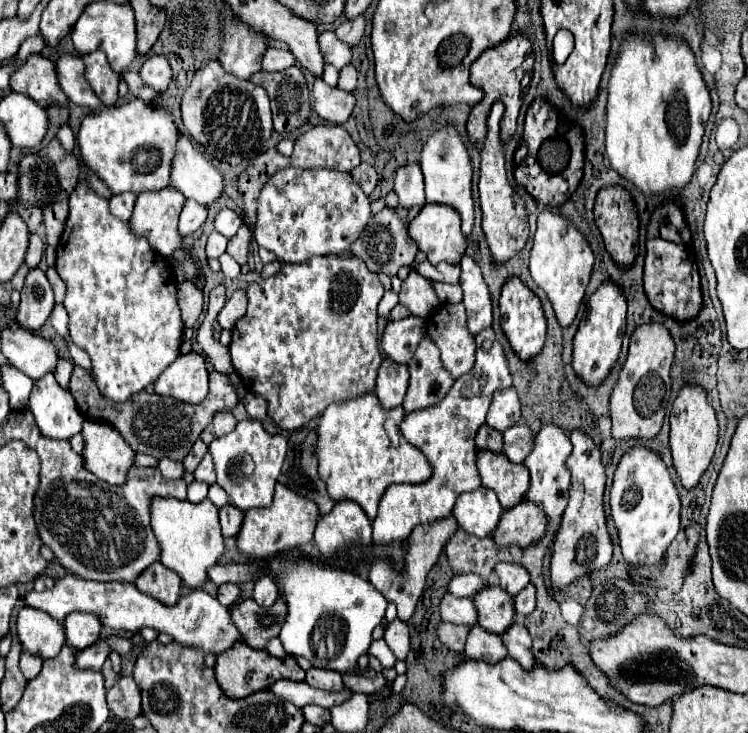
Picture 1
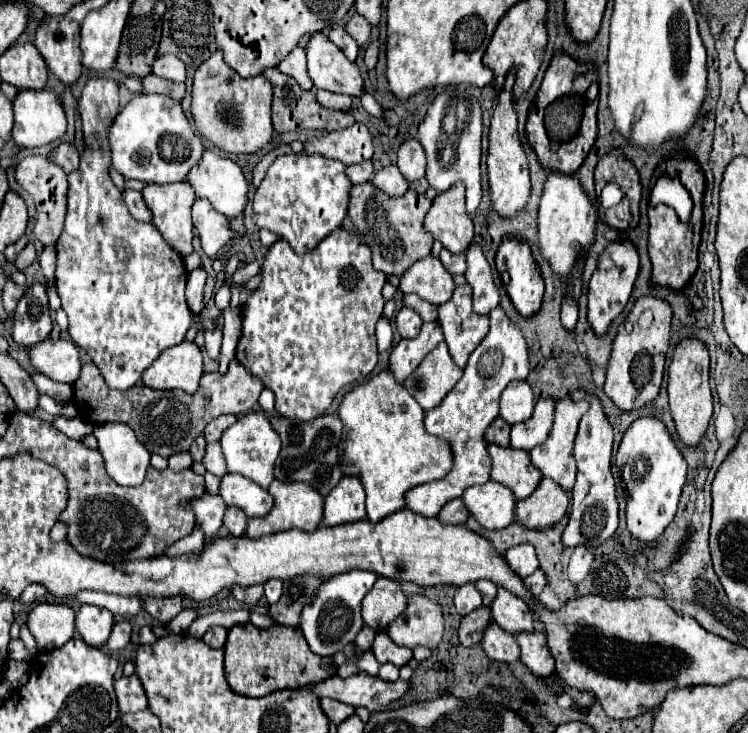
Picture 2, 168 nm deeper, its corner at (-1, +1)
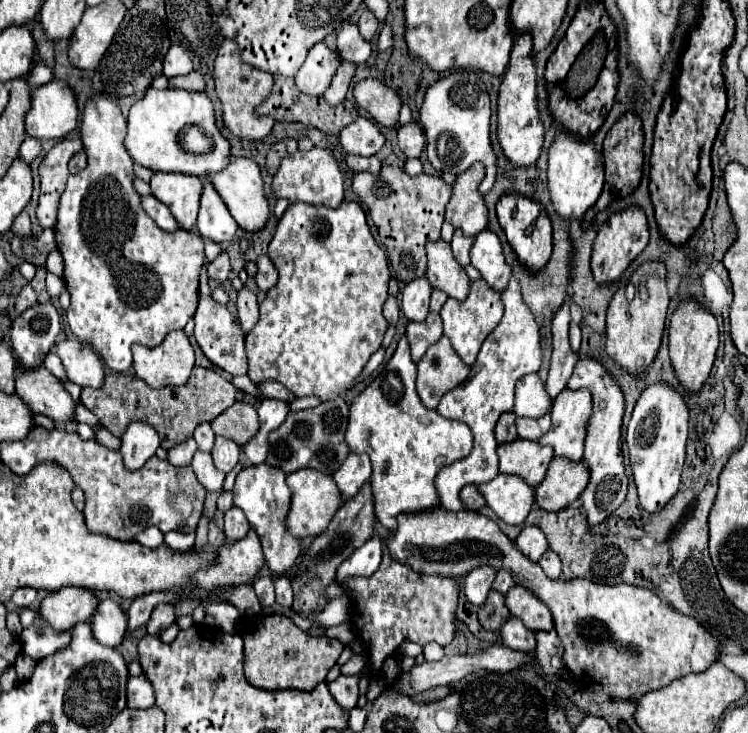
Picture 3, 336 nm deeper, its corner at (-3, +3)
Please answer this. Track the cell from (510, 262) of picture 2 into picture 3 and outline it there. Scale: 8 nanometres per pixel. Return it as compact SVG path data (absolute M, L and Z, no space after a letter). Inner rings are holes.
M507 195L497 203L497 217L519 263L527 269L527 273L539 273L539 269L547 265L551 257L551 221L547 217L547 211L527 197Z

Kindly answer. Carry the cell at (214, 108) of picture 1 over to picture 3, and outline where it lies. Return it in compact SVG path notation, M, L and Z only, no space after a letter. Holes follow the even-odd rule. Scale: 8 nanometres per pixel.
M225 39L219 47L215 67L213 67L213 81L215 81L217 99L221 101L223 125L231 135L257 141L271 133L271 127L275 121L269 115L261 115L257 109L273 89L273 75L267 71L257 71L257 69L241 63L239 49L229 39Z

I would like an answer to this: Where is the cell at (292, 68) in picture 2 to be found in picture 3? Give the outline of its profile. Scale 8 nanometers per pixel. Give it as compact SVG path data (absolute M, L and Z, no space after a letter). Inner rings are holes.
M317 43L307 51L307 59L301 69L295 73L295 85L307 95L323 95L337 65L339 53L335 59L335 51L325 43Z

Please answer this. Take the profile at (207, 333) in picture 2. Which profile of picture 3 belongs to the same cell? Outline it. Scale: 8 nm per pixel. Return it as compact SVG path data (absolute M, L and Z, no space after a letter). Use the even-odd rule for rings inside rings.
M206 261L202 266L199 291L201 291L201 299L199 299L199 307L195 313L195 341L199 343L201 351L207 355L207 359L225 369L231 375L247 375L247 355L245 355L245 335L237 323L237 317L231 315L231 311L225 305L217 305L215 301L211 301L211 291L209 291Z

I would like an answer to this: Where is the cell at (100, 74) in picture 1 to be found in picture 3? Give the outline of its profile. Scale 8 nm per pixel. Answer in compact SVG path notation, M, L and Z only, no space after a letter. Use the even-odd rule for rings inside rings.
M93 95L91 99L87 99L85 107L83 107L83 117L81 117L81 141L83 141L83 149L87 153L87 167L83 171L79 171L77 175L71 175L67 181L67 187L61 195L61 207L59 207L59 221L55 227L55 239L57 239L57 247L59 253L63 255L65 261L65 285L67 291L71 295L71 305L67 309L67 321L71 331L75 333L75 337L79 341L83 341L85 345L89 345L95 353L99 353L99 357L105 361L105 365L109 369L113 369L115 373L127 373L133 365L133 345L145 345L145 347L157 347L159 343L163 343L163 339L167 337L167 333L171 331L179 331L187 325L187 321L195 315L195 305L197 305L197 289L199 289L199 271L201 265L205 261L205 253L203 253L203 239L199 235L193 235L189 231L163 231L155 225L155 221L151 217L147 217L147 213L141 209L139 205L139 193L133 189L133 161L127 155L125 147L123 147L123 137L125 137L125 129L127 129L127 121L117 105L117 101L109 99L107 95Z

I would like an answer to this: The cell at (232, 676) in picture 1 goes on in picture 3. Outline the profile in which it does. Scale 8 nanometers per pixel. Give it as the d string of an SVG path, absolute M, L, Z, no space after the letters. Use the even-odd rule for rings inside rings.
M249 615L239 625L245 643L245 677L259 689L301 689L311 691L327 679L329 669L337 663L343 643L329 637L309 637L285 615Z

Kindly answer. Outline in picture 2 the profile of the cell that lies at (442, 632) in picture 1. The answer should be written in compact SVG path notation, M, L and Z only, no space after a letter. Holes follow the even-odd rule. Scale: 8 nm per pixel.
M477 607L475 611L471 611L469 615L465 615L461 619L459 625L459 641L463 645L477 645L481 643L481 637L485 633L485 629L491 623L491 609L489 607Z

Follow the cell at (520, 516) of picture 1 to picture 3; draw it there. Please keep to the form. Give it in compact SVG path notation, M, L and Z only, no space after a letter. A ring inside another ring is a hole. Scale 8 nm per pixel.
M555 457L545 479L535 489L535 503L545 511L561 511L583 493L587 477L585 463L571 463L563 457Z

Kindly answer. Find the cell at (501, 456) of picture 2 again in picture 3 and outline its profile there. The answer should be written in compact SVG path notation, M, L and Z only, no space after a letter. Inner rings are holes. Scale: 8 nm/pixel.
M517 439L507 445L497 445L497 455L499 473L517 475L527 481L527 485L537 487L543 481L547 467L553 459L553 449L541 447L535 441Z

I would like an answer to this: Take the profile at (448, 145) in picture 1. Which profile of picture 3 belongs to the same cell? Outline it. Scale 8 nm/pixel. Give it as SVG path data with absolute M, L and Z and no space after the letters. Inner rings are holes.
M459 69L437 83L433 83L427 93L423 107L419 111L419 125L423 127L425 139L427 139L427 153L431 165L445 173L461 175L465 169L469 169L473 163L483 163L485 165L485 177L479 183L479 193L485 195L495 181L497 173L497 157L493 155L491 149L491 139L489 139L489 117L491 117L491 105L489 105L489 95L485 89L485 83L479 75L477 69Z

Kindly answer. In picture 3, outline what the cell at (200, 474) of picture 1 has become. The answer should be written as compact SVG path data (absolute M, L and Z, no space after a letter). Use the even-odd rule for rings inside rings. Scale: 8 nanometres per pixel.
M217 437L215 439L215 445L213 445L213 463L219 471L223 473L229 473L237 463L239 463L239 455L241 455L241 449L235 441L231 439L225 439L225 437Z

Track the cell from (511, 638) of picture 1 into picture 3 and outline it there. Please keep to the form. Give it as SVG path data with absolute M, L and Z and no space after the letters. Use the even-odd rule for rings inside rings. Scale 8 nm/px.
M537 631L535 659L545 675L557 675L563 669L563 645L555 631Z

